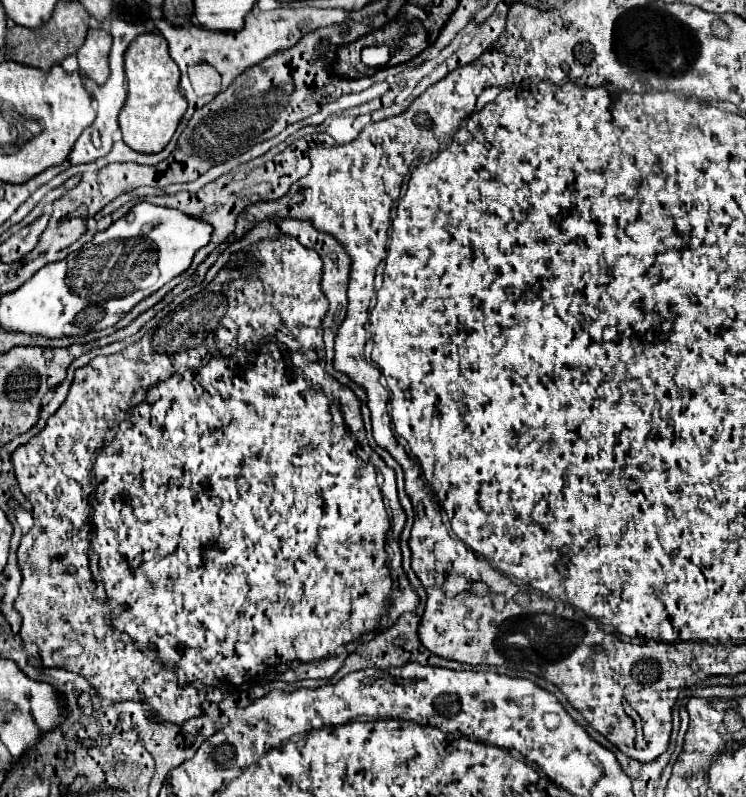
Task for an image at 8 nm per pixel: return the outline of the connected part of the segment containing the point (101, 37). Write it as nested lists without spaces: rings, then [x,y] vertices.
[[[88,29],[86,41],[76,53],[80,71],[94,79],[98,85],[104,85],[110,69],[108,69],[108,53],[112,47],[112,37],[104,29]]]

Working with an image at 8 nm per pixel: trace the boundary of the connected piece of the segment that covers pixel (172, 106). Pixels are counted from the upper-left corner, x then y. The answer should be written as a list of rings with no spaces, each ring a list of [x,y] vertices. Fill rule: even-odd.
[[[144,33],[136,37],[128,51],[126,51],[126,79],[128,79],[128,97],[126,103],[118,115],[120,131],[124,137],[124,143],[138,151],[138,153],[158,153],[162,151],[182,115],[186,113],[186,97],[182,95],[178,83],[180,83],[180,69],[168,55],[168,43],[158,33]]]

